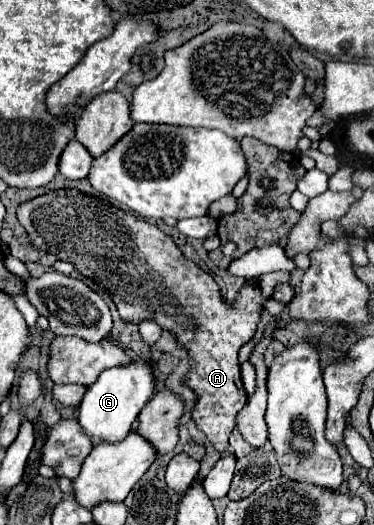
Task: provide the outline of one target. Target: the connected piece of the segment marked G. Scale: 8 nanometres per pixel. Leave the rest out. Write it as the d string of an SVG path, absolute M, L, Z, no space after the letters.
M136 358L126 366L118 366L118 368L110 368L106 372L102 372L98 376L98 380L86 390L86 394L80 400L78 410L76 410L76 418L78 418L78 424L84 430L84 434L88 438L92 438L92 442L116 444L116 442L124 440L128 436L128 432L132 430L132 424L138 418L140 410L152 396L154 380L156 380L156 376L154 376L152 364L142 358Z

